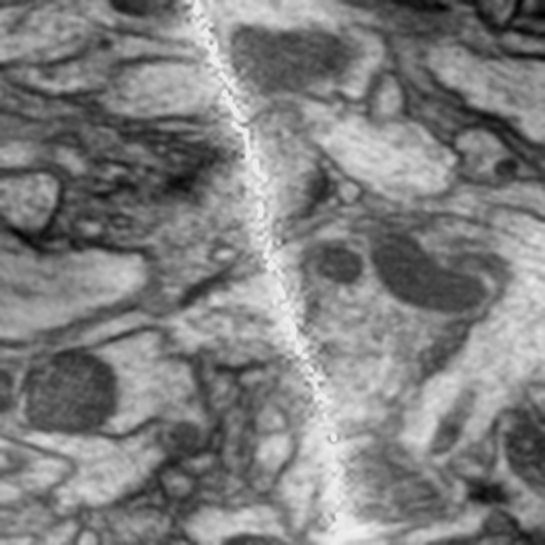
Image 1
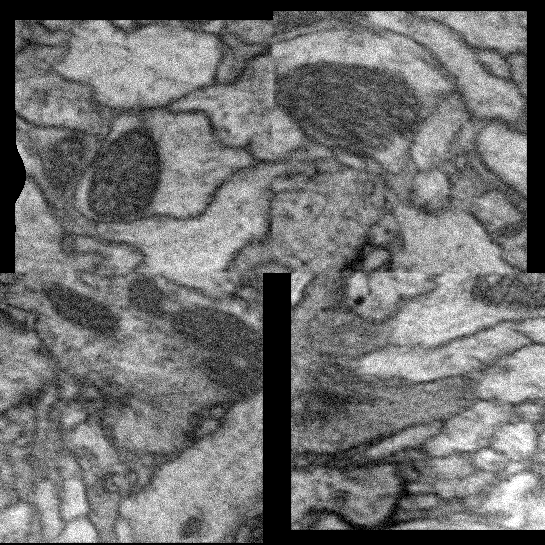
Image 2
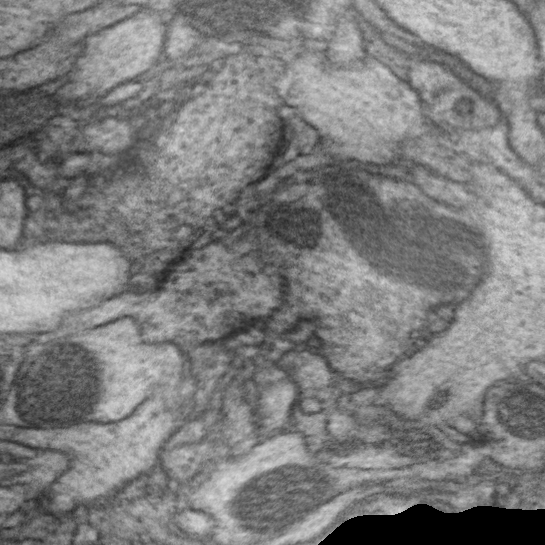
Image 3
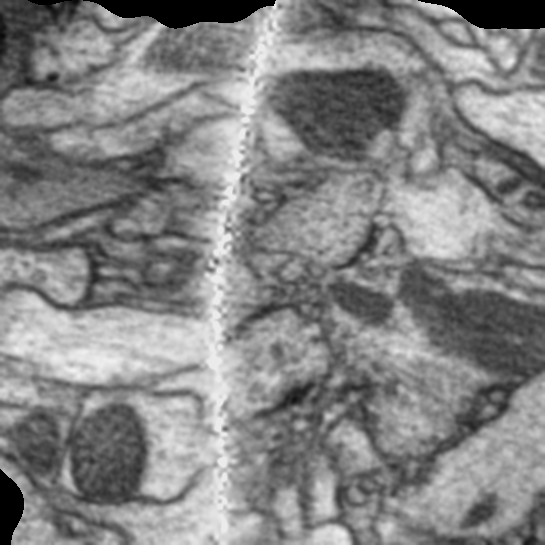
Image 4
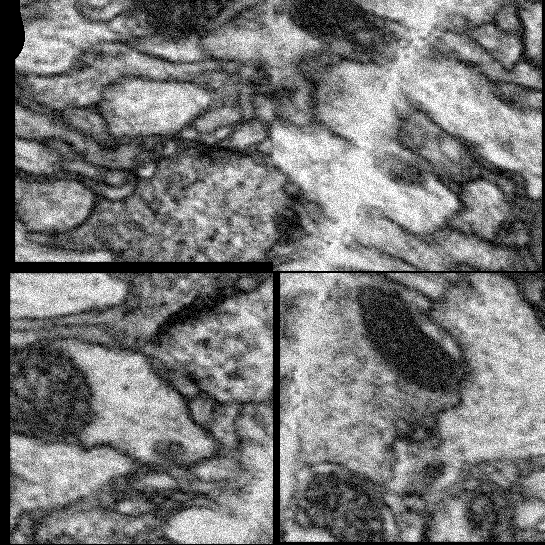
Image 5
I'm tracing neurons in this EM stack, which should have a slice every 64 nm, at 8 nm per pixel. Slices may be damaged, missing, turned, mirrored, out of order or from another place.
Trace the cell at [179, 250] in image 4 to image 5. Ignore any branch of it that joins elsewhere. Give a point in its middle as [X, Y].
[112, 178]

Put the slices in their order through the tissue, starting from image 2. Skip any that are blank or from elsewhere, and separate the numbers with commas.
2, 4, 3, 1, 5

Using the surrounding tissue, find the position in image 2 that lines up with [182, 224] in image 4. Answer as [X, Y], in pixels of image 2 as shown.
[489, 439]

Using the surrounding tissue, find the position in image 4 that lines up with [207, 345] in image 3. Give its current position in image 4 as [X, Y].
[262, 416]

